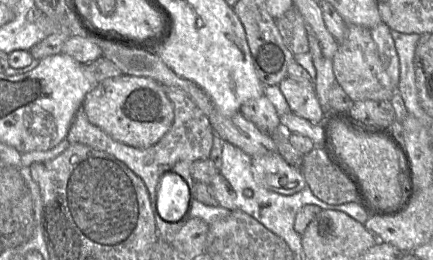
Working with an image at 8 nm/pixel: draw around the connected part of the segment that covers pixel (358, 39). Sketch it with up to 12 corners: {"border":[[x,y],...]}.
{"border":[[347,25],[333,58],[354,101],[390,101],[395,88],[371,29]]}

